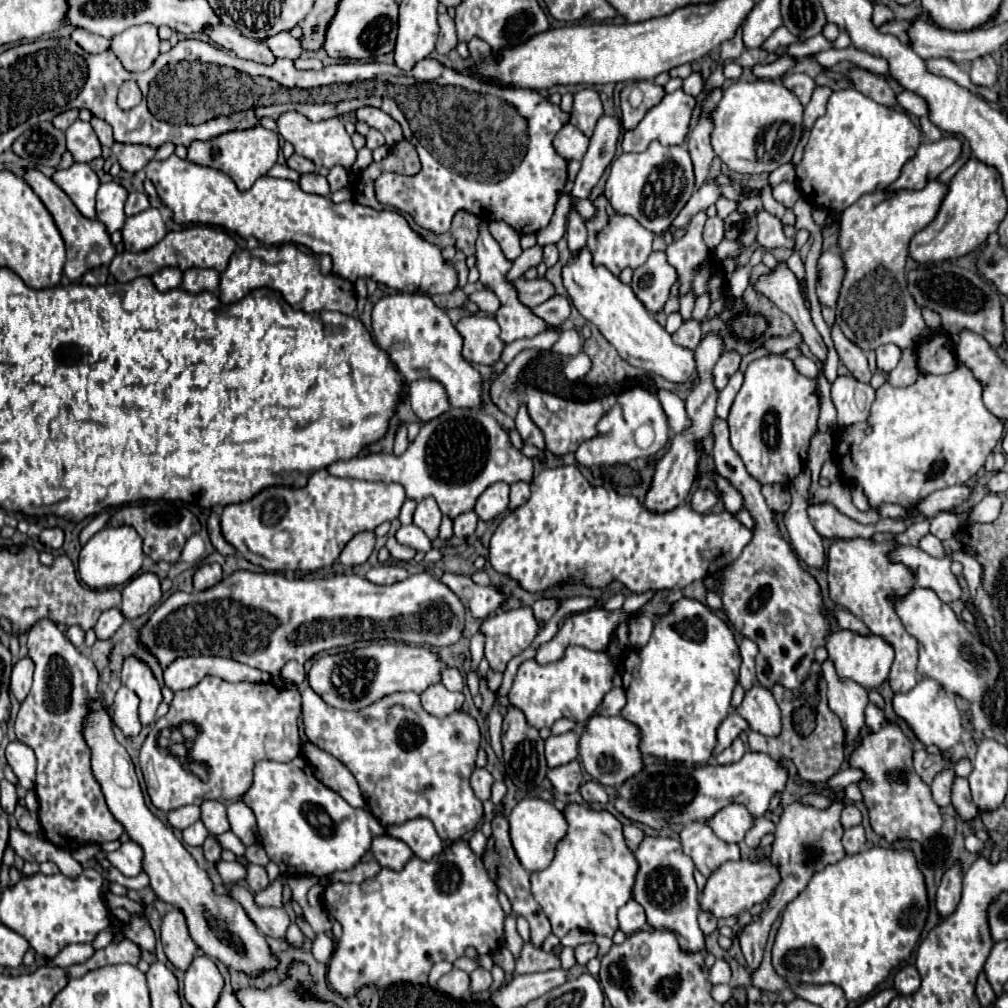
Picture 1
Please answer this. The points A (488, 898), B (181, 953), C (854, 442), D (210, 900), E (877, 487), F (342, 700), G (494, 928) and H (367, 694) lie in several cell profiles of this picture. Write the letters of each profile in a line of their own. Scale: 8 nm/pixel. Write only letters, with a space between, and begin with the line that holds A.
A G
B
C E
D
F H

